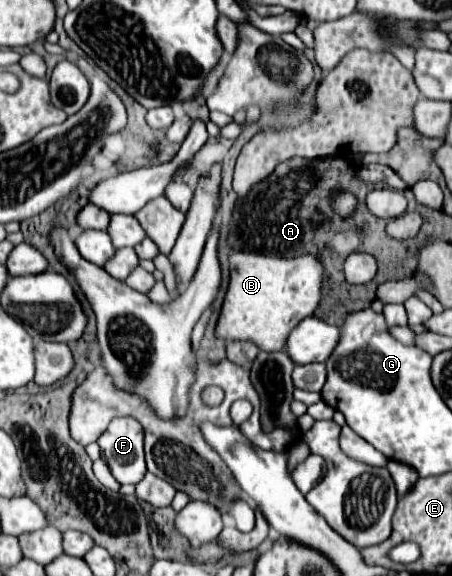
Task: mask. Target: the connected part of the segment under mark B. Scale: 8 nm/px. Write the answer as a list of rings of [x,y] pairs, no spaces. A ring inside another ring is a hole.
[[[230,253],[230,281],[214,335],[224,341],[252,341],[260,351],[282,351],[288,333],[320,303],[322,265],[312,255],[292,259]]]

